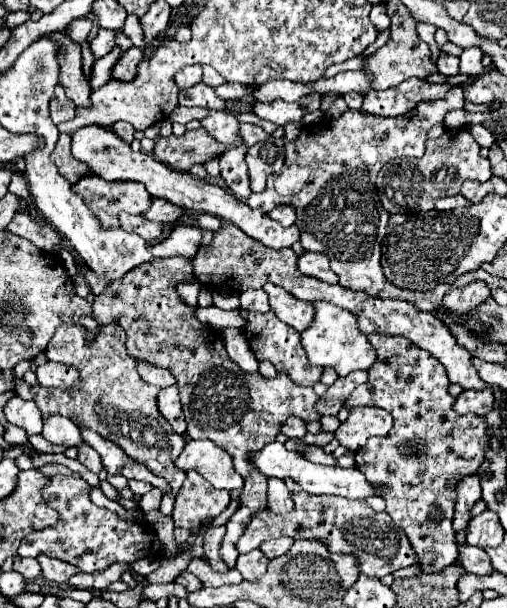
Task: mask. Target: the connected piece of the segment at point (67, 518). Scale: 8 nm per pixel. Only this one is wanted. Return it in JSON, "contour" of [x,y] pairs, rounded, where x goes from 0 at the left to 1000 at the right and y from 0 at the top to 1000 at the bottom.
{"contour":[[[110,781],[87,804],[87,824],[118,844],[118,857],[87,873],[59,877],[39,893],[39,916],[95,913],[150,929],[166,942],[189,942],[221,926],[260,926],[284,916],[316,916],[320,896],[304,873],[280,860],[241,854],[225,840],[197,837],[178,824],[178,798],[158,785]]]}

